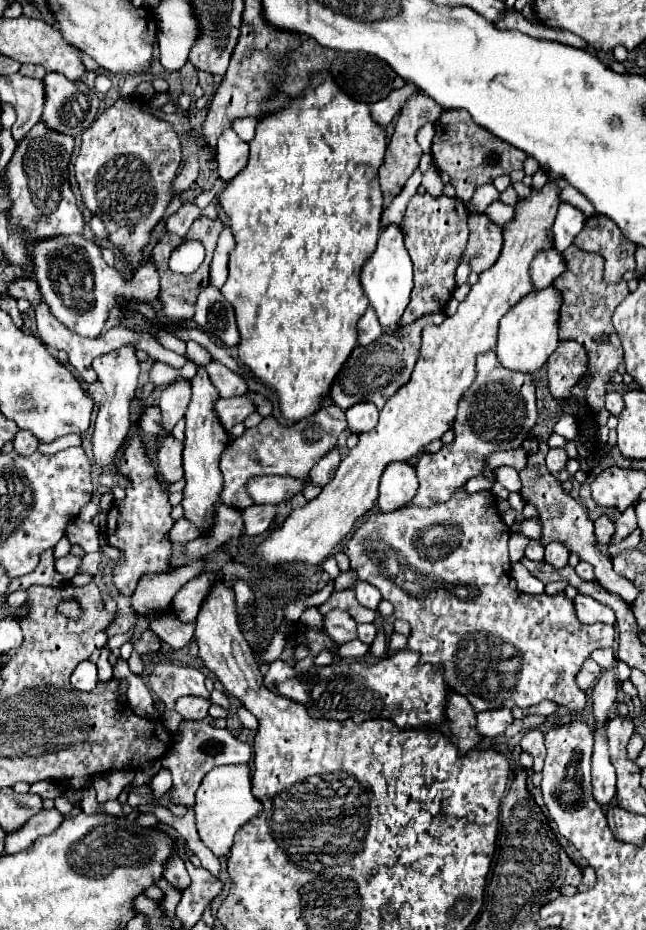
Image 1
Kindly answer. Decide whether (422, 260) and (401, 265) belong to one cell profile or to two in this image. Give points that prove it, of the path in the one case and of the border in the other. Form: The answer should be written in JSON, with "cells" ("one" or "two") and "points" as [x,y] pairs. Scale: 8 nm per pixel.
{"cells":"two","points":[[399,226],[404,237],[405,247],[407,247],[407,251],[409,251],[411,256],[414,275],[414,287],[411,291],[410,301],[400,320]]}

